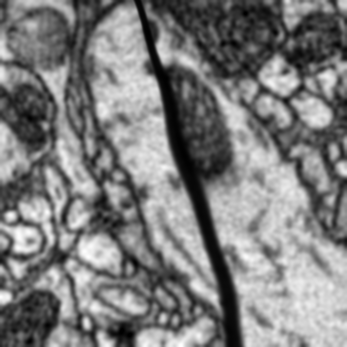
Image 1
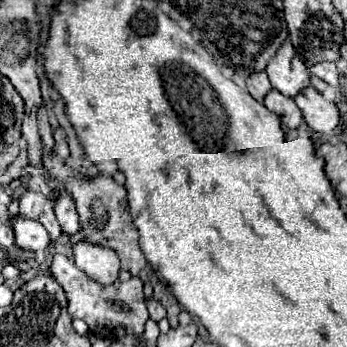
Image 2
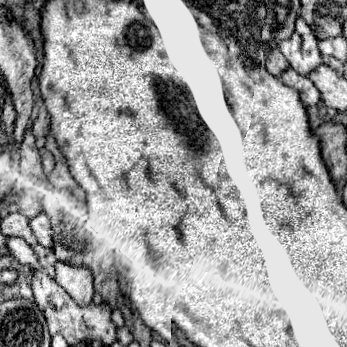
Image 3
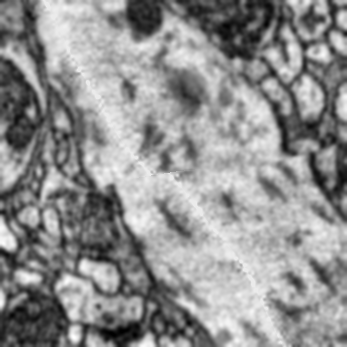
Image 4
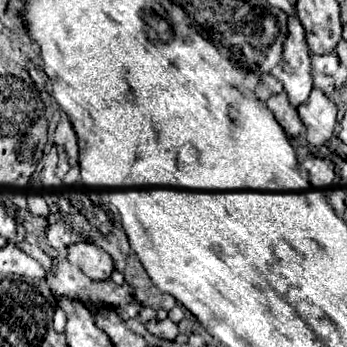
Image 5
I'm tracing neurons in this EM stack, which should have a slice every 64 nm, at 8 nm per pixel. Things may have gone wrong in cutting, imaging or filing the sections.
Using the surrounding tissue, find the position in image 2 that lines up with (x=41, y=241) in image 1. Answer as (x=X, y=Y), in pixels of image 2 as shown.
(x=39, y=237)

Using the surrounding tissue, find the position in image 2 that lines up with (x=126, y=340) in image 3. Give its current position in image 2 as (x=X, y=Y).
(x=158, y=317)

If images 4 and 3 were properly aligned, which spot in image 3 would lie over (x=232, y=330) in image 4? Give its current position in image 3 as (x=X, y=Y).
(x=210, y=323)

